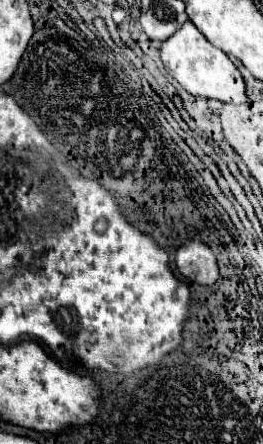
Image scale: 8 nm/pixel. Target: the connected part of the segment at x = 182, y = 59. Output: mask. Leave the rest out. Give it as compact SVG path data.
M188 20L176 34L172 34L160 48L160 56L164 68L172 78L176 78L186 92L200 98L214 98L220 102L242 104L246 102L246 84L234 62L214 44L206 40L206 36Z

